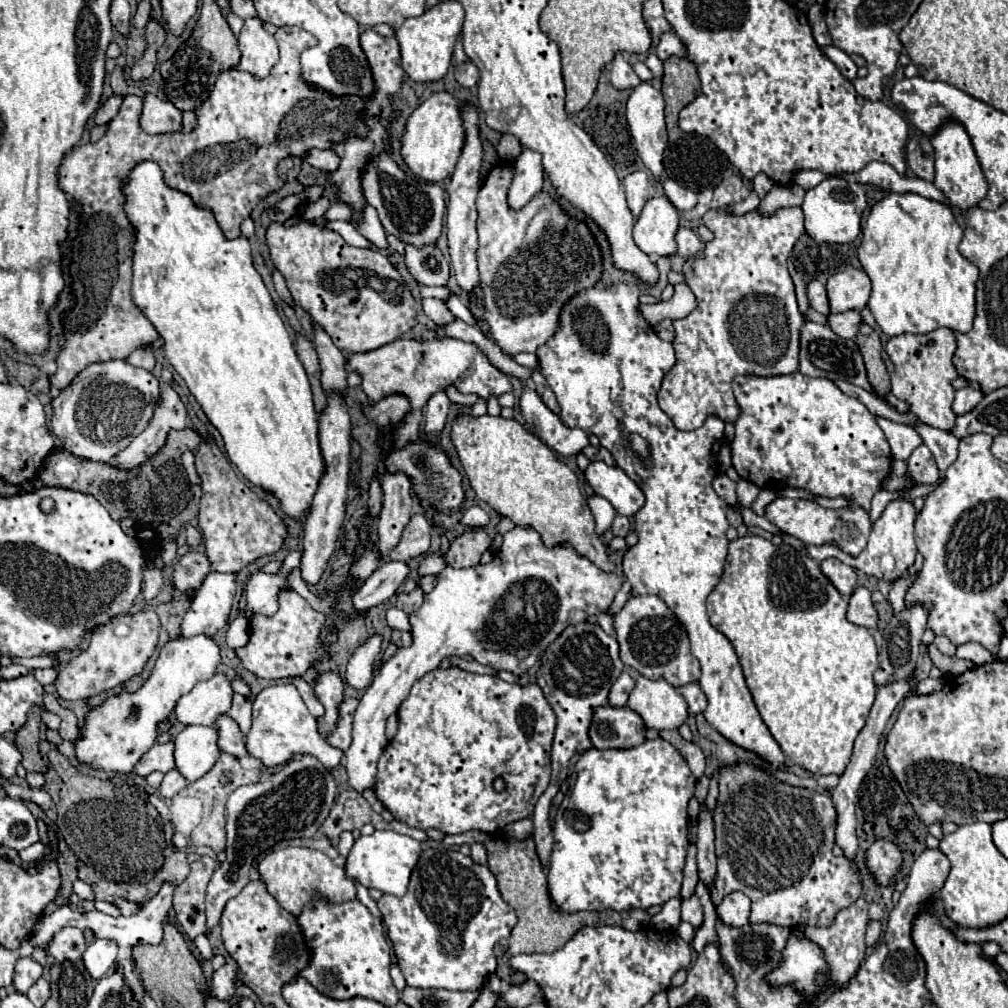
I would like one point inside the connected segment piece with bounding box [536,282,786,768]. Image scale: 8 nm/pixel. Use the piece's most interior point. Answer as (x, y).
(605, 364)

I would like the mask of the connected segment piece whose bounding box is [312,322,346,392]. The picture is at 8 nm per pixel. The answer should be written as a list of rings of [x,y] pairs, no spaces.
[[[312,322],[314,328],[314,348],[320,358],[322,366],[322,388],[326,392],[344,392],[346,390],[346,358],[344,354],[334,346],[332,338],[326,334],[326,330]]]

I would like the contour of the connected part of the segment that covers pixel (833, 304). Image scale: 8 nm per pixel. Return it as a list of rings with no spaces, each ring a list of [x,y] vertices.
[[[848,268],[830,276],[826,282],[830,312],[848,312],[848,310],[864,310],[870,298],[870,278],[862,268]]]

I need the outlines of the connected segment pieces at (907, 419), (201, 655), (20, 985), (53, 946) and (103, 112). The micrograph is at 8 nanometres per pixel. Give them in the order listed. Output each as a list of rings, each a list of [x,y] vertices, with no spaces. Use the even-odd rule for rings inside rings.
[[[834,380],[834,384],[836,384],[844,394],[848,394],[848,396],[852,396],[852,398],[858,398],[872,414],[878,414],[878,416],[882,416],[882,418],[890,418],[890,420],[894,420],[894,422],[904,422],[904,424],[914,424],[914,422],[918,422],[918,418],[916,418],[912,412],[908,412],[908,414],[896,412],[896,410],[892,410],[884,400],[872,396],[872,394],[866,392],[864,388],[858,388],[858,386],[854,386],[854,384],[850,384],[850,382],[844,382],[844,380]]]
[[[178,634],[168,640],[160,650],[152,676],[134,694],[110,696],[102,706],[88,712],[86,730],[76,740],[76,756],[92,768],[132,772],[134,764],[150,750],[156,742],[156,724],[164,720],[174,710],[180,696],[188,694],[198,682],[210,680],[222,662],[220,646],[204,634],[186,638]]]
[[[20,958],[16,962],[14,988],[24,994],[40,976],[42,976],[42,966],[36,960],[32,960],[32,958]]]
[[[62,928],[58,930],[52,940],[46,946],[46,952],[56,960],[56,962],[64,962],[64,960],[78,960],[82,958],[86,950],[86,940],[82,930],[78,928]]]
[[[112,94],[110,98],[106,98],[106,102],[96,110],[96,114],[94,114],[94,118],[92,118],[94,124],[96,124],[96,126],[108,124],[108,122],[118,114],[122,100],[124,100],[124,96],[120,96],[120,94]]]

